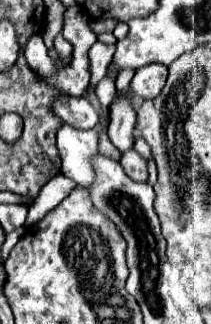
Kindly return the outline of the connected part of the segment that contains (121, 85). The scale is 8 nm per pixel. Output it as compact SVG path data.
M130 68L130 70L122 70L122 72L118 74L118 78L116 78L116 90L121 93L130 90L130 80L132 80L132 76L134 76L134 70L132 70L132 68Z

